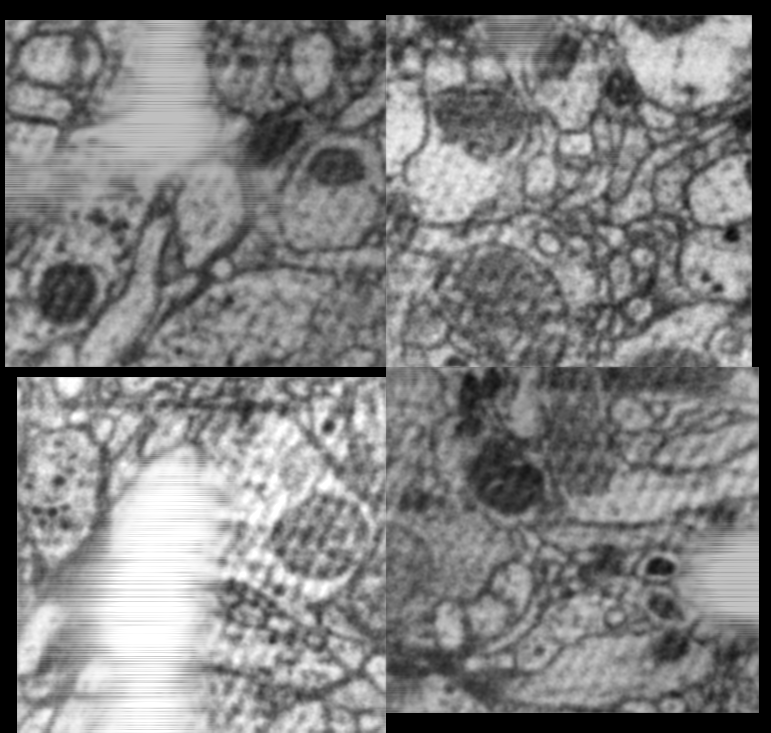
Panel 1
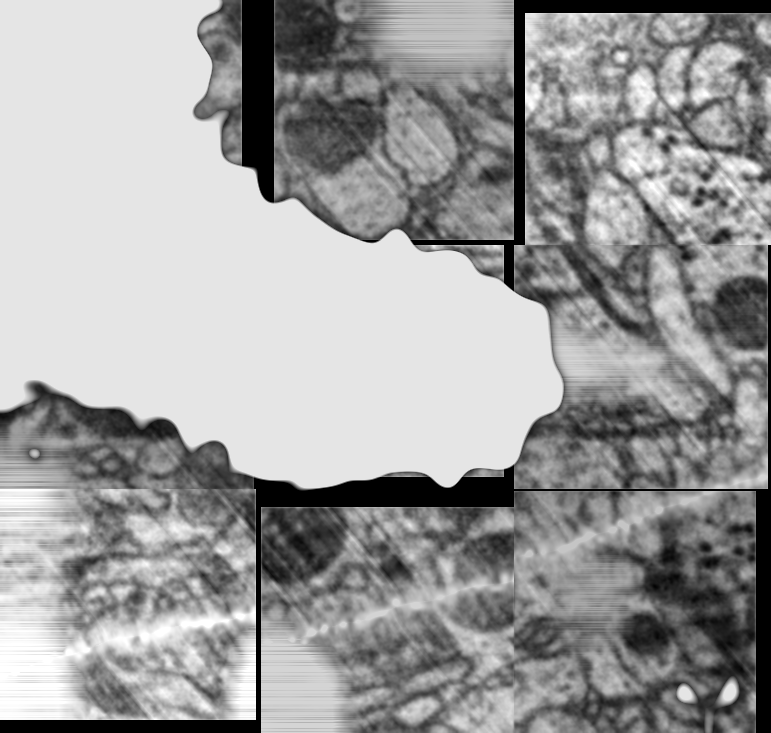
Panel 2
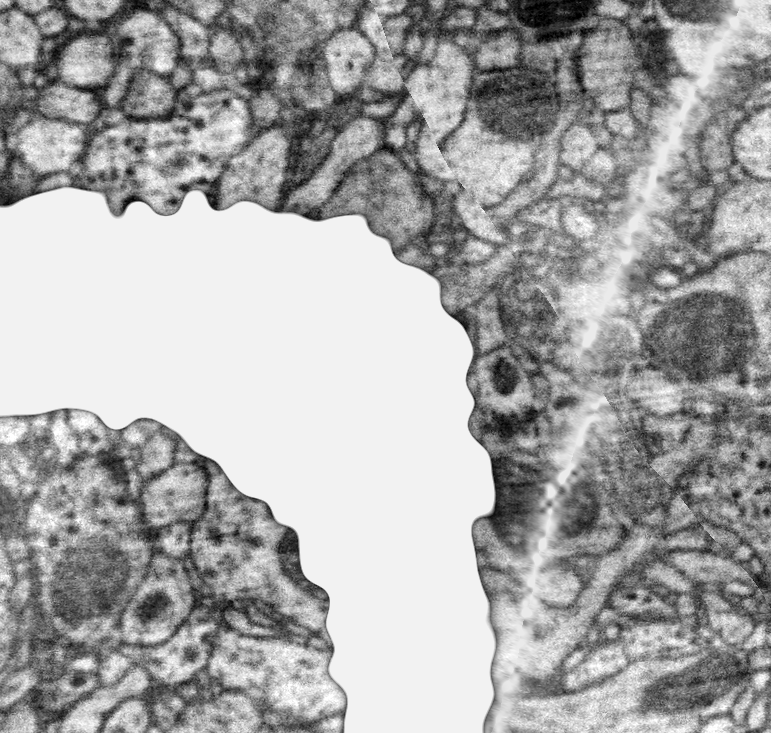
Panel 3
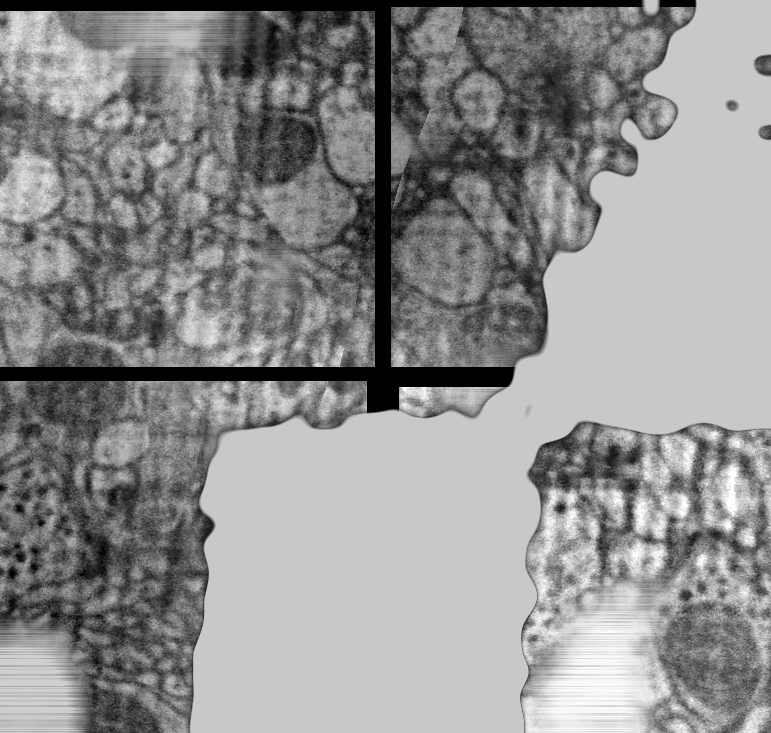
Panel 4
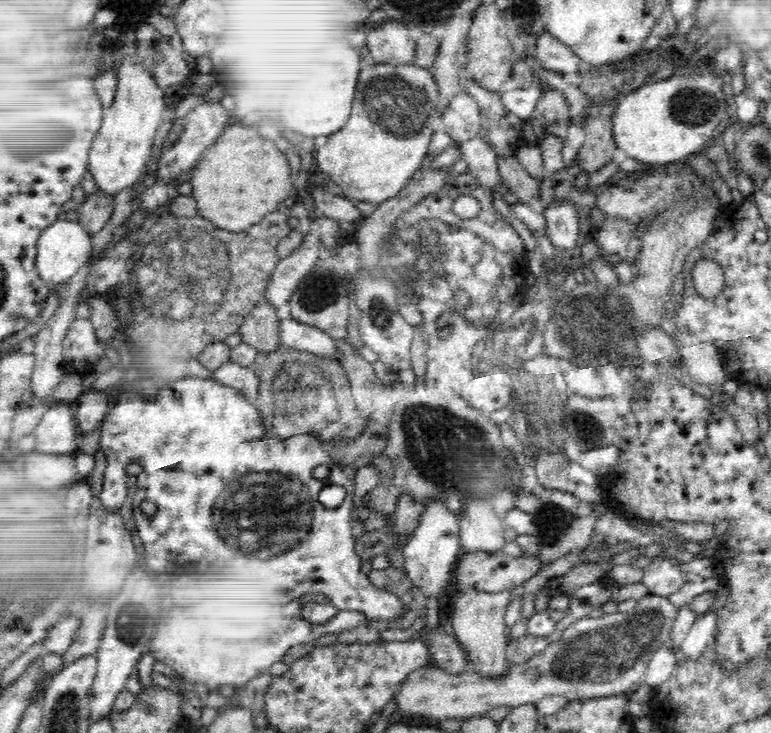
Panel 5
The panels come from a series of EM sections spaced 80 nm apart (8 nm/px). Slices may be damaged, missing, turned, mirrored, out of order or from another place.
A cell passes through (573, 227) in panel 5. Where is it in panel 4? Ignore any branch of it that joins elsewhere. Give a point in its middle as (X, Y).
(117, 297)

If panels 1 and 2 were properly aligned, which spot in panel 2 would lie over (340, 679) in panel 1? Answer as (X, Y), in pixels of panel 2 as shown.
(458, 727)

